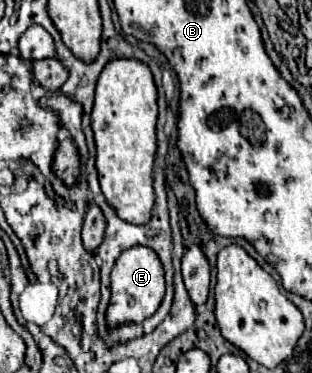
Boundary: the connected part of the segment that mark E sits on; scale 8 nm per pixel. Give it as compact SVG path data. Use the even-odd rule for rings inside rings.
M132 246L124 250L112 268L110 276L110 304L106 308L106 324L108 328L116 328L122 324L134 324L150 318L162 298L164 298L164 268L156 252L148 246Z

